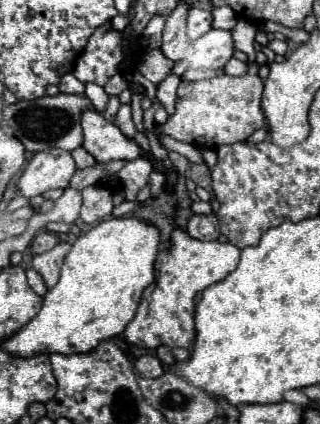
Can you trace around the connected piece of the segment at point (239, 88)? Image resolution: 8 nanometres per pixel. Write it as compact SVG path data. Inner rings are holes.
M259 51L257 63L249 65L249 73L243 77L219 75L213 79L179 85L175 115L171 115L165 125L157 125L155 129L203 149L217 149L221 145L247 141L257 129L266 124L265 115L261 111L263 89L261 79L257 77L257 69L265 61L267 61L265 53Z

